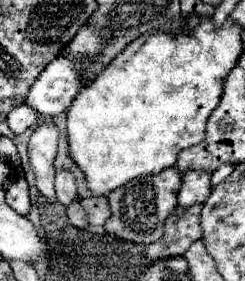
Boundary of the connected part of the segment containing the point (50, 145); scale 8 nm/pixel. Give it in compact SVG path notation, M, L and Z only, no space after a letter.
M46 121L32 131L28 141L28 161L36 175L36 187L44 197L48 197L48 201L56 201L54 195L56 147L58 147L58 129L54 123Z

